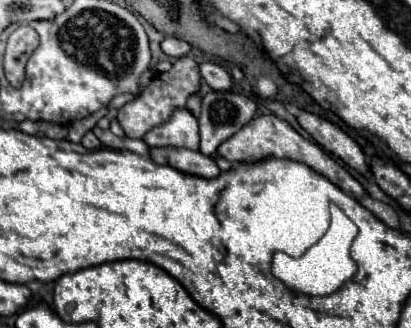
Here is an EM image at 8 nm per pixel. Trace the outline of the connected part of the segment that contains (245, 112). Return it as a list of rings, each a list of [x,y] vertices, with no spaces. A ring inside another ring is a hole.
[[[209,91],[201,101],[199,115],[199,151],[213,155],[221,141],[229,139],[243,123],[255,117],[255,101],[241,93]]]

